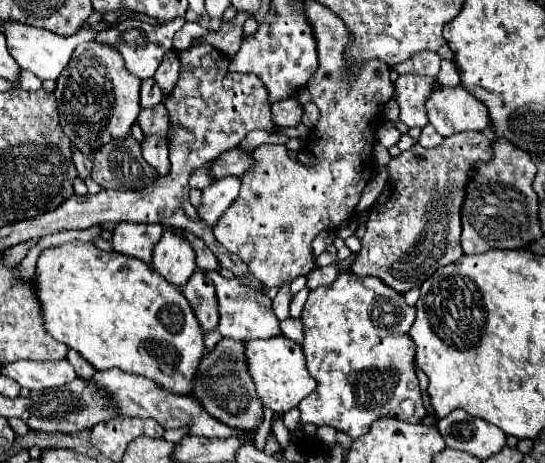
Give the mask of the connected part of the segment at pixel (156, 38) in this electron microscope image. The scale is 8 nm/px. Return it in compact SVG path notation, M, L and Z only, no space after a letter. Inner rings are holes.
M176 17L168 23L148 23L148 21L138 21L138 19L126 19L126 21L120 21L120 25L116 29L104 29L98 33L96 41L102 41L102 43L110 43L114 45L114 49L120 49L122 57L124 57L124 63L126 63L126 69L130 73L134 73L136 77L140 79L148 79L148 77L154 77L162 57L166 51L172 49L172 37L178 29L184 27L184 19L182 17Z

